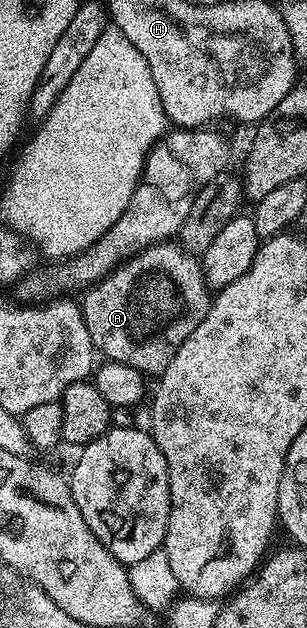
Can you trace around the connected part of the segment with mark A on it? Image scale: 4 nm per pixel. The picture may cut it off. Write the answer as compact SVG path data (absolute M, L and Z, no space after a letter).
M174 242L152 244L114 268L98 284L92 284L80 296L82 317L88 326L95 349L102 352L107 361L115 360L132 366L146 378L157 378L172 362L176 350L200 326L204 314L208 314L212 299L211 289L206 286L202 266L197 256L191 256L185 248Z

